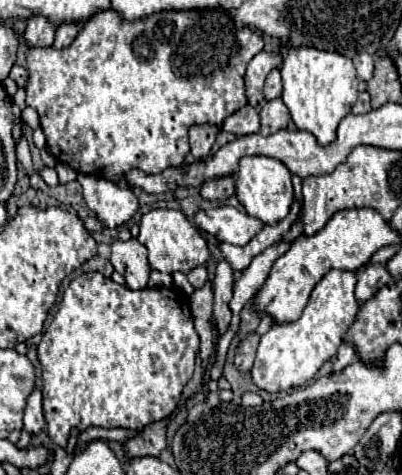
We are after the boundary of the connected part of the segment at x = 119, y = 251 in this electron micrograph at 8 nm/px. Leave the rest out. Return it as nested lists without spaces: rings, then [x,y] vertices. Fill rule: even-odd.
[[[138,239],[130,241],[116,241],[112,243],[112,257],[110,263],[114,269],[126,279],[130,289],[144,289],[150,277],[148,265],[148,251]]]

